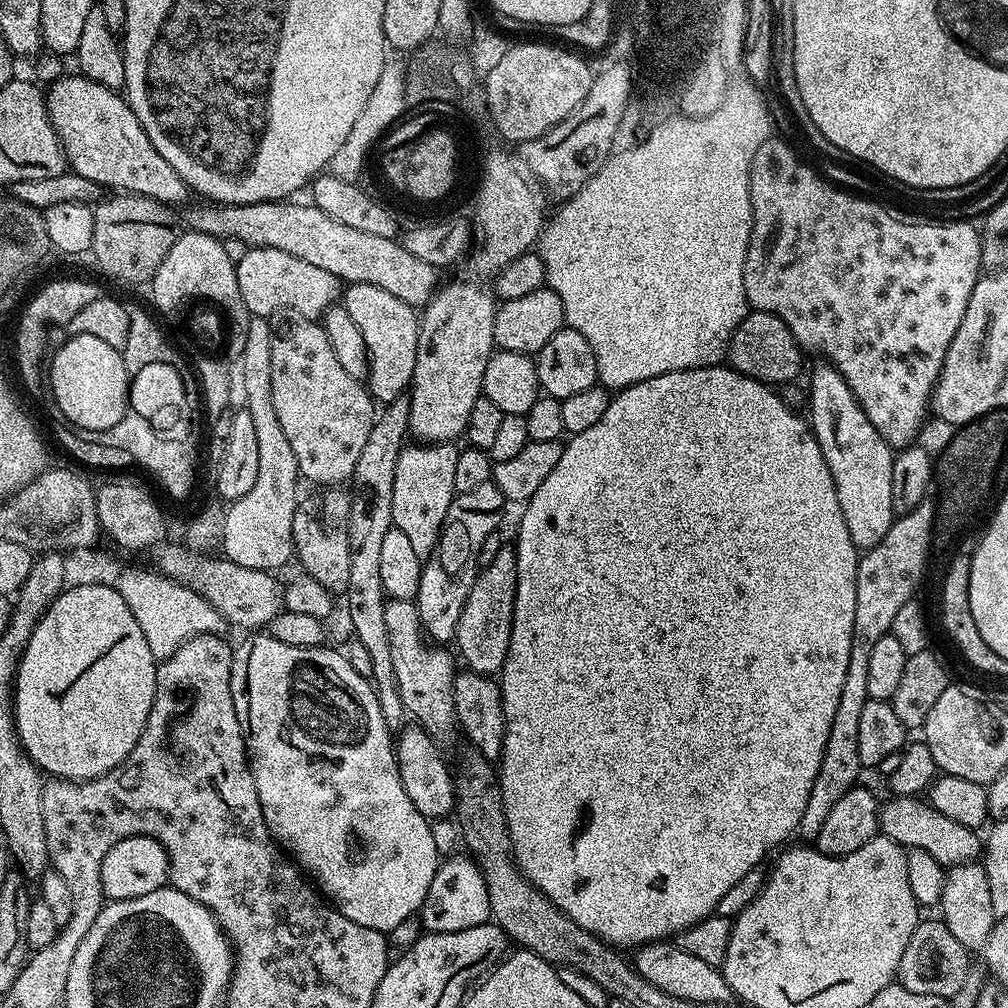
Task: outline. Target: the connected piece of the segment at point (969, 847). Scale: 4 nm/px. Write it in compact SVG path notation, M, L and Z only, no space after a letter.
M897 796L879 805L879 831L889 840L908 850L928 852L940 866L955 866L979 861L982 856L982 836L975 828L967 828L958 822L938 814L932 805L920 798Z

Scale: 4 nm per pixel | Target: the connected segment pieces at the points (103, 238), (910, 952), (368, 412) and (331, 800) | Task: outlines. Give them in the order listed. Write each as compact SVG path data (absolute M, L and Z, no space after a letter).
M108 194L108 197L92 208L94 214L94 238L90 256L108 276L125 280L128 284L151 281L162 258L174 246L178 235L173 209L159 200L135 194Z
M921 919L914 934L910 934L910 942L906 942L906 950L902 950L898 982L906 990L914 990L914 994L934 994L952 998L958 990L962 990L962 986L970 978L970 952L962 946L962 942L958 942L958 938L954 938L954 934L950 934L943 919L935 919Z
M301 319L284 337L273 339L270 354L270 390L274 414L282 426L282 434L286 434L290 446L294 449L294 458L298 458L300 476L313 480L324 486L340 486L351 481L352 471L358 462L358 454L362 454L362 446L366 446L366 438L370 438L370 430L374 423L374 401L372 393L361 381L355 380L338 363L338 357L330 346L330 338L326 338L323 323Z
M260 634L245 635L248 637L240 645L235 645L232 654L232 697L240 730L244 733L248 767L252 769L254 786L268 835L315 881L319 891L336 909L346 918L350 918L350 922L358 922L358 926L373 928L385 934L391 933L391 928L398 927L407 916L415 917L419 913L438 867L438 853L429 817L423 816L416 809L414 802L410 802L410 794L406 794L402 786L402 778L396 765L394 740L382 718L382 710L378 706L373 685L365 677L359 676L354 666L350 666L343 651L335 652L334 649L328 648L329 646L299 648L286 642L278 642L278 638L267 634L256 635Z

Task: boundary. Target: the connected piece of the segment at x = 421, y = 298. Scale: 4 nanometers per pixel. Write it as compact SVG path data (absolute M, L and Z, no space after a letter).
M282 199L223 206L200 202L197 208L187 209L187 227L193 232L210 234L222 240L241 239L254 248L286 250L286 254L294 254L294 258L302 258L302 262L310 262L310 266L330 270L330 274L339 276L341 281L373 284L386 290L386 294L394 294L396 300L413 306L423 306L436 295L438 269L430 262L422 262L422 258L414 258L399 239L378 238L374 234L365 234L363 230L354 230L354 226L342 226L342 222L330 218L330 214L318 210L311 202L288 203L292 202Z

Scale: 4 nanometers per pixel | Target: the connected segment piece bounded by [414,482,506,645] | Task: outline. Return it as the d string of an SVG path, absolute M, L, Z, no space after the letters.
M491 482L453 496L436 548L420 569L420 585L414 601L420 615L420 627L429 641L437 640L432 642L440 645L455 637L456 623L478 575L476 559L484 552L486 538L497 531L500 511L504 507L504 495Z

